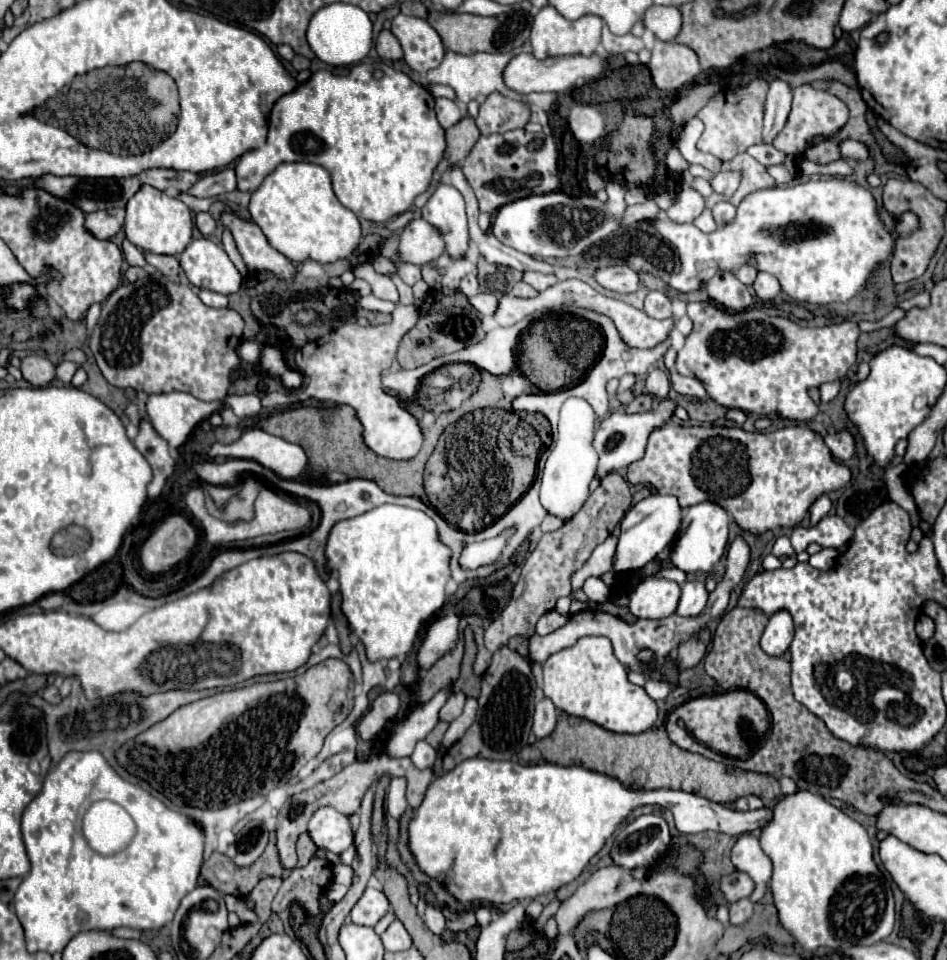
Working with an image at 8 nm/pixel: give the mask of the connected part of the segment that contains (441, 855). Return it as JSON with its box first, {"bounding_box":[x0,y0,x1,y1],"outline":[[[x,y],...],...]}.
{"bounding_box":[409,758,771,904],"outline":[[[469,758],[431,782],[423,804],[409,824],[409,848],[425,874],[437,878],[447,888],[451,888],[451,884],[463,888],[449,890],[461,902],[483,900],[489,904],[507,904],[513,900],[533,900],[577,880],[589,860],[605,846],[617,826],[625,822],[637,806],[659,806],[671,810],[681,834],[715,830],[739,836],[765,826],[767,818],[771,818],[769,808],[739,812],[683,790],[637,790],[625,786],[613,776],[593,772],[583,766],[521,766],[511,761]]]}

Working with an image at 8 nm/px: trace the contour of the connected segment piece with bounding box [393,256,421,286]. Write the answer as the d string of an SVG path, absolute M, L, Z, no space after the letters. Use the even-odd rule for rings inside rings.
M395 256L393 262L395 262L395 266L397 266L397 274L399 274L399 278L401 278L405 284L413 286L413 284L421 278L421 268L419 268L419 266L415 266L415 264L407 264L407 262L399 260L399 256Z

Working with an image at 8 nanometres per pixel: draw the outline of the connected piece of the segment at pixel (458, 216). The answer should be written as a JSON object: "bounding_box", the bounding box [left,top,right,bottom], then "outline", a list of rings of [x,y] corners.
{"bounding_box":[421,182,469,258],"outline":[[[439,182],[421,212],[427,222],[443,230],[447,254],[451,254],[453,258],[461,258],[469,246],[465,202],[461,192],[451,184]]]}

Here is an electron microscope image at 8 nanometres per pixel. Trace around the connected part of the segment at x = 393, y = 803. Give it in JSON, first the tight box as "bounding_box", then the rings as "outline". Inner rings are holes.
{"bounding_box":[386,778,407,819],"outline":[[[393,778],[393,782],[390,783],[387,795],[386,795],[386,810],[387,814],[394,819],[399,819],[405,810],[407,810],[407,798],[405,798],[405,778]]]}

